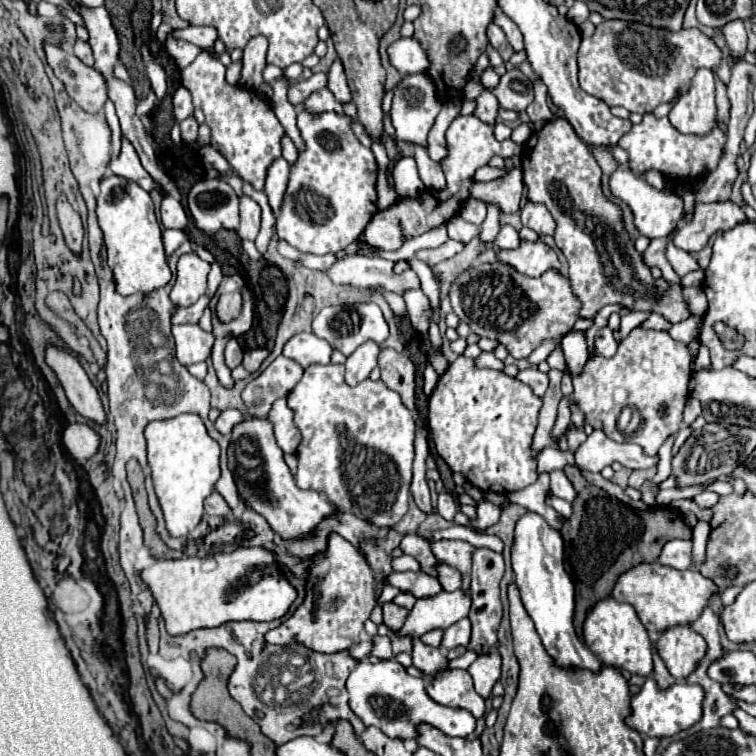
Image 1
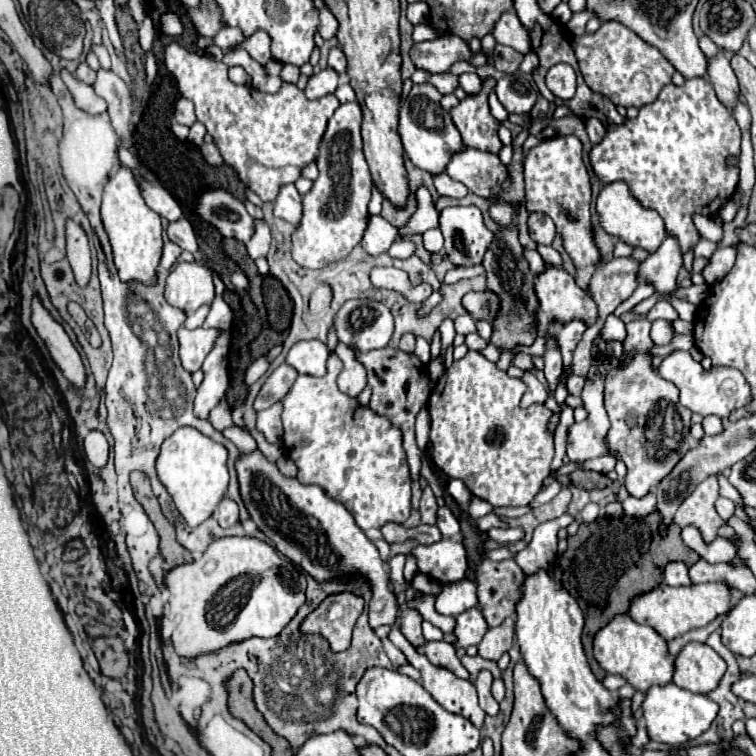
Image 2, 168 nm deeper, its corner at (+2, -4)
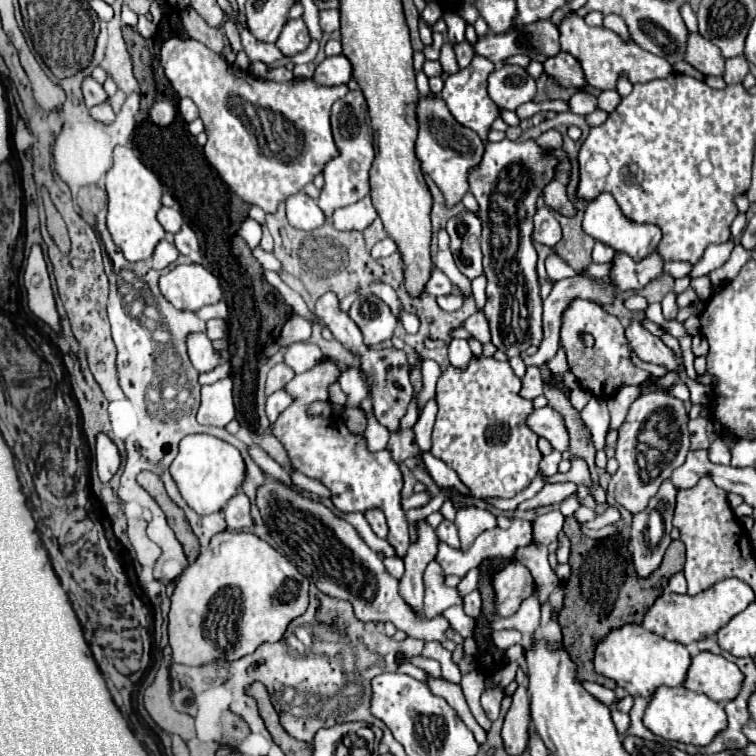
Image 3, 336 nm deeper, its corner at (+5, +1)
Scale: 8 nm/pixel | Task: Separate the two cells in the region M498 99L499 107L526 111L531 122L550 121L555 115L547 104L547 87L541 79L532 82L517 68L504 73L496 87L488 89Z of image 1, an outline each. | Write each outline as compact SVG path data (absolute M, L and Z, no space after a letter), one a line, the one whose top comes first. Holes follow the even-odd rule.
M517 68L504 73L496 87L488 89L498 99L499 107L525 111L534 101L533 82Z
M537 78L533 82L534 101L526 107L531 122L550 121L555 115L551 112L547 104L547 87L541 79Z

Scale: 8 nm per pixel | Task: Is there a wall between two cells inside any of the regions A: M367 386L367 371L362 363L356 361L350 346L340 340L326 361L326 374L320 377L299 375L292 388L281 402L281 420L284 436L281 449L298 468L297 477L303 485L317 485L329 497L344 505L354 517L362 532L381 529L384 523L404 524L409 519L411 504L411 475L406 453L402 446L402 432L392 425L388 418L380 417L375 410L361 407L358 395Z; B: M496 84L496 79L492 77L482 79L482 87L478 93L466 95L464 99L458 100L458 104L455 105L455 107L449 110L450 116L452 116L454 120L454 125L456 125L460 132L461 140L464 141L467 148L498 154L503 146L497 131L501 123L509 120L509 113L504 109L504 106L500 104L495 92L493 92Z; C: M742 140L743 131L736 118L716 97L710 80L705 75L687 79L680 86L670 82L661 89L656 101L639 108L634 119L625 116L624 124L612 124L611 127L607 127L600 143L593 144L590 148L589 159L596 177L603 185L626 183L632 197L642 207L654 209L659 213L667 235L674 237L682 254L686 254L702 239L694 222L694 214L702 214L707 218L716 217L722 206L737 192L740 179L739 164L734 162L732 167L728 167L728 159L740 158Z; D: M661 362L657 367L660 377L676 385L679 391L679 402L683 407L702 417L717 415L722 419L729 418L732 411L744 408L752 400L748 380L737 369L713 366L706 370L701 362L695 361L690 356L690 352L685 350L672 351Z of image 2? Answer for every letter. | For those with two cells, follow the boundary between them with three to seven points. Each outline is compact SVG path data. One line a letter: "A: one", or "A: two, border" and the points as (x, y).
A: two, border (335, 351), (335, 355), (342, 363), (337, 375), (337, 387), (345, 394), (356, 398)
B: two, border (493, 92), (488, 97), (489, 111), (500, 123)
C: one
D: one

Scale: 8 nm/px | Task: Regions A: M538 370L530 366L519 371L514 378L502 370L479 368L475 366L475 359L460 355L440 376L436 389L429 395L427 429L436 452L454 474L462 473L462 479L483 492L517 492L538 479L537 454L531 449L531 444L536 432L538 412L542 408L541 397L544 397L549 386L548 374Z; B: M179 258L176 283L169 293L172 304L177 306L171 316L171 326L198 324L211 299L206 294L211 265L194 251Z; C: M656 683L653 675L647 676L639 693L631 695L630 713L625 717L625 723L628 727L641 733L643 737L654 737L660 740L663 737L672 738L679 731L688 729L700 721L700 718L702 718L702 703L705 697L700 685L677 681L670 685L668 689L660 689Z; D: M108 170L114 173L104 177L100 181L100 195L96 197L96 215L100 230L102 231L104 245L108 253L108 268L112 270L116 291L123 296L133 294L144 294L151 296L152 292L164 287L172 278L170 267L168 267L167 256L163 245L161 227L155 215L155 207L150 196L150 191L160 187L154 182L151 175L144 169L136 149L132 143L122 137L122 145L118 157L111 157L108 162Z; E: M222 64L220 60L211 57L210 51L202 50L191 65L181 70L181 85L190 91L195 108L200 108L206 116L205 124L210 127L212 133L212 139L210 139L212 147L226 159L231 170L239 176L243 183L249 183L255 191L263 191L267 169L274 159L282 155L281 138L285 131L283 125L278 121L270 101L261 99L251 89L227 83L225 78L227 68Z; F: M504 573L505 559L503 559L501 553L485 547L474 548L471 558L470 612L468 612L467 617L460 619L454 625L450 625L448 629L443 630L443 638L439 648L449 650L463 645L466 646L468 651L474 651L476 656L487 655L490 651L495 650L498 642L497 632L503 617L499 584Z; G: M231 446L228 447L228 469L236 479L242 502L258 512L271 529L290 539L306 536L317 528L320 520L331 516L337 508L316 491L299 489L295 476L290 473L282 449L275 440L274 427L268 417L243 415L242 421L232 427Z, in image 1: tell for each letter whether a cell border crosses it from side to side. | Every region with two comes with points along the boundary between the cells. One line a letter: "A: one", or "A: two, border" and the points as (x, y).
A: two, border (514, 378), (526, 384), (540, 398)
B: two, border (205, 294), (202, 294), (192, 304), (177, 307)
C: one
D: two, border (113, 175), (116, 174), (128, 180), (133, 180), (148, 192)
E: one
F: two, border (467, 617), (470, 624), (470, 635), (466, 646)
G: one

